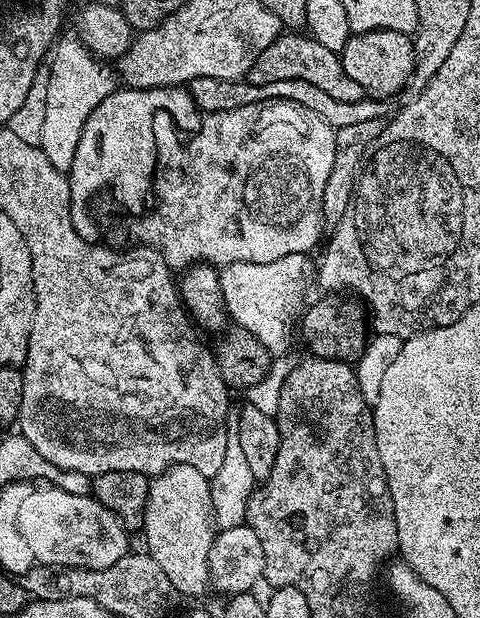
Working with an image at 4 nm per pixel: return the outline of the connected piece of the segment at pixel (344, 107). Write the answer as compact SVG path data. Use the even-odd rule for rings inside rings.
M199 77L189 84L189 92L192 102L203 113L228 111L245 105L272 101L304 103L306 107L313 109L313 113L317 113L317 117L321 117L321 121L336 129L345 125L358 125L361 121L373 121L384 114L384 104L374 97L365 97L361 101L337 101L334 97L329 97L329 93L317 89L317 85L309 85L305 81L269 81L265 85L253 85L243 79Z

